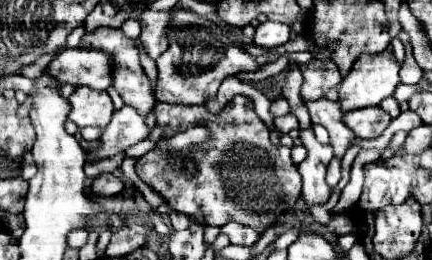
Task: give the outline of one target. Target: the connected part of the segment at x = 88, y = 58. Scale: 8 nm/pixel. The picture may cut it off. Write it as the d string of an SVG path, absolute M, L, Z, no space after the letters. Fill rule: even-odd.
M64 49L50 61L44 73L50 73L58 83L88 85L92 89L110 87L110 59L100 51Z

